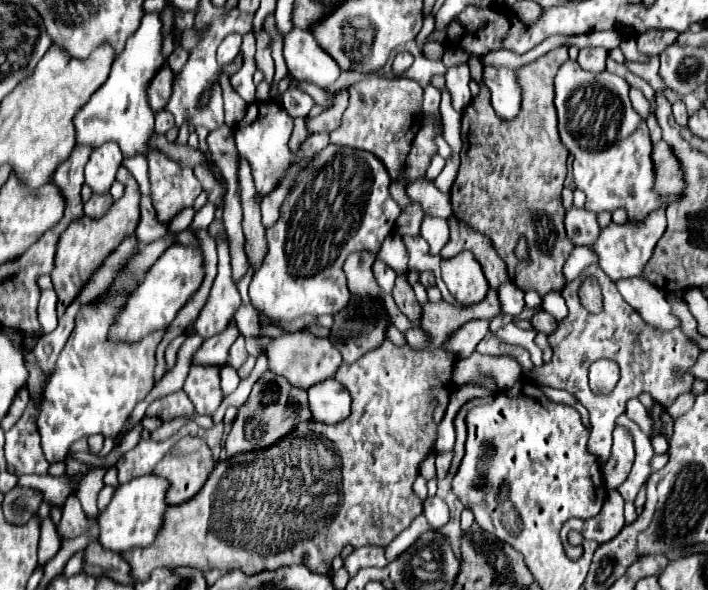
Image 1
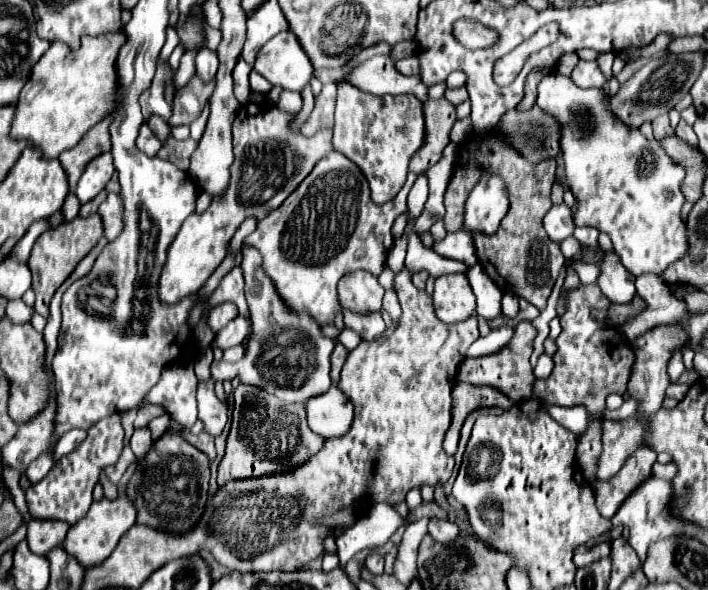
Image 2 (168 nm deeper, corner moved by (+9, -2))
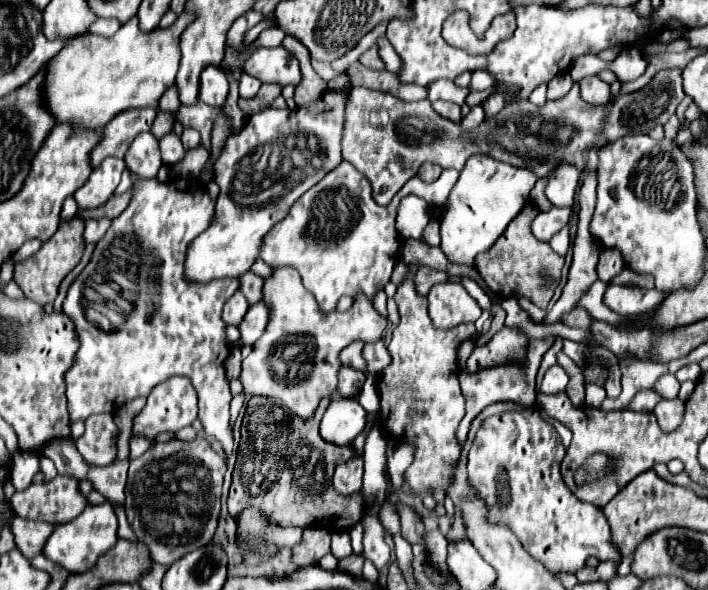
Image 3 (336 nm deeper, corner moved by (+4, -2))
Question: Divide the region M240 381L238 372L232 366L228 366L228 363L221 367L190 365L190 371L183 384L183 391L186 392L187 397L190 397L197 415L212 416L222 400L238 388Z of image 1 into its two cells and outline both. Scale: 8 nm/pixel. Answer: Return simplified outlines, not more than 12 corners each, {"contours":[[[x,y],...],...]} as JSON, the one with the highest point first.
{"contours":[[[227,363],[220,367],[223,396],[238,388],[241,378]],[[190,365],[183,391],[197,415],[225,398],[220,367]]]}

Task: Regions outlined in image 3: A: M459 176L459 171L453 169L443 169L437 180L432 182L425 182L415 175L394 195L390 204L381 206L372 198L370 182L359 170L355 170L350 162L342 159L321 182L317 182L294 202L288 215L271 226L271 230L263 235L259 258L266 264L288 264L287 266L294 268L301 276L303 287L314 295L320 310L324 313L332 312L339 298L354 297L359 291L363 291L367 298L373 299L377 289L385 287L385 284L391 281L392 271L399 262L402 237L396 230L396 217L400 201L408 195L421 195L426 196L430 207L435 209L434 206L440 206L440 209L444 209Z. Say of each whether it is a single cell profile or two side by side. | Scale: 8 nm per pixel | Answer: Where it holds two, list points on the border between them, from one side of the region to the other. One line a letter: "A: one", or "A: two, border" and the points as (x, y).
A: one

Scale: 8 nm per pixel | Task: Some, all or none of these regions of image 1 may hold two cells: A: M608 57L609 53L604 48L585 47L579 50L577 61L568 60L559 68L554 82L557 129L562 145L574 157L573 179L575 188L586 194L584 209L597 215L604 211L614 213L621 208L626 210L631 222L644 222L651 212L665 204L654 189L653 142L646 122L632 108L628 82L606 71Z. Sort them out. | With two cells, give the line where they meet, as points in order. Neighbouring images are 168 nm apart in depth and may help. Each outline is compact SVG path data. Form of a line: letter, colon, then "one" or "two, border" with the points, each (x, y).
A: two, border (577, 61), (583, 69), (588, 71), (604, 70)

